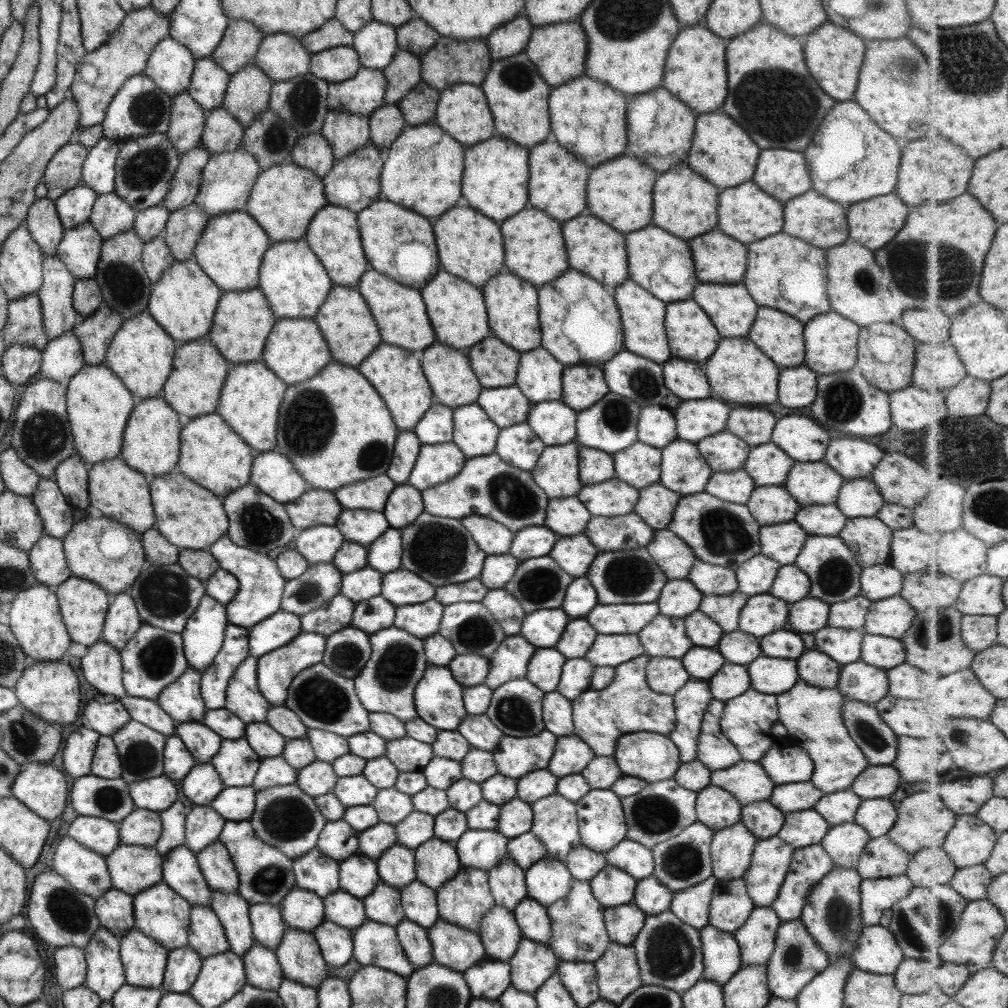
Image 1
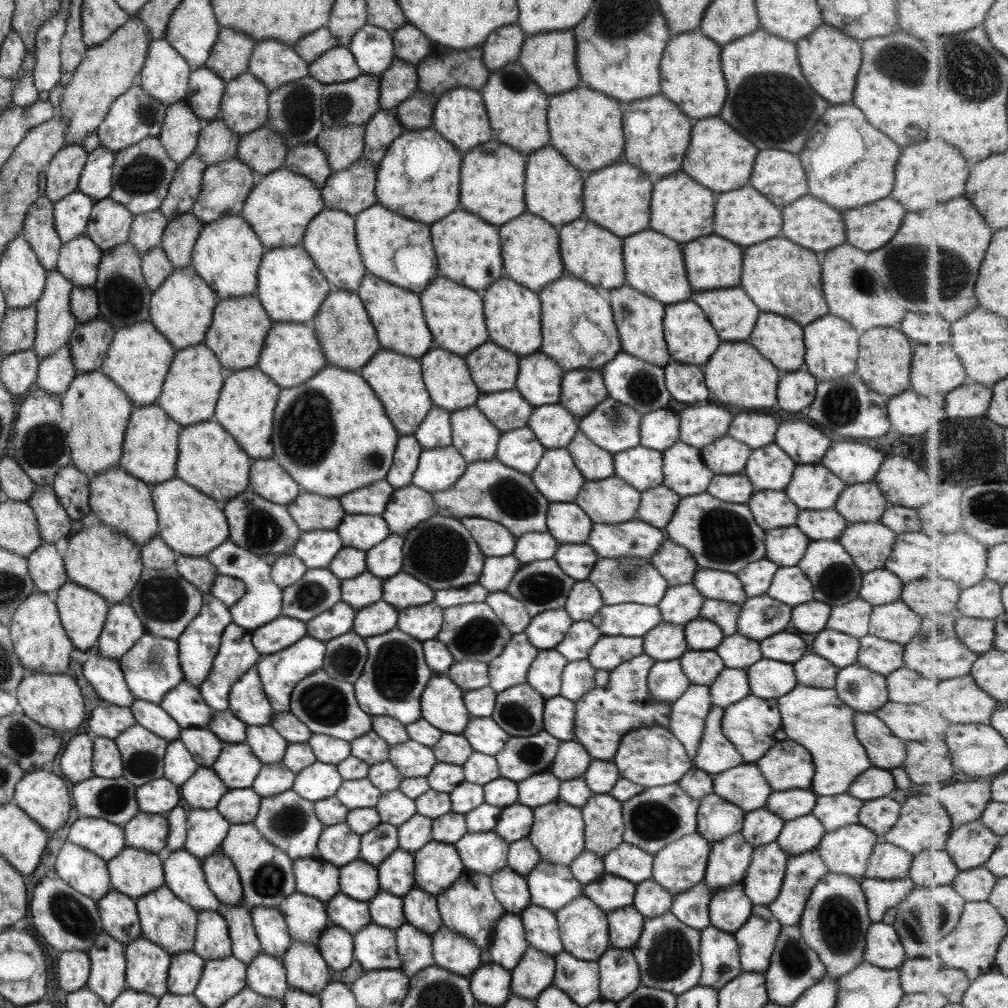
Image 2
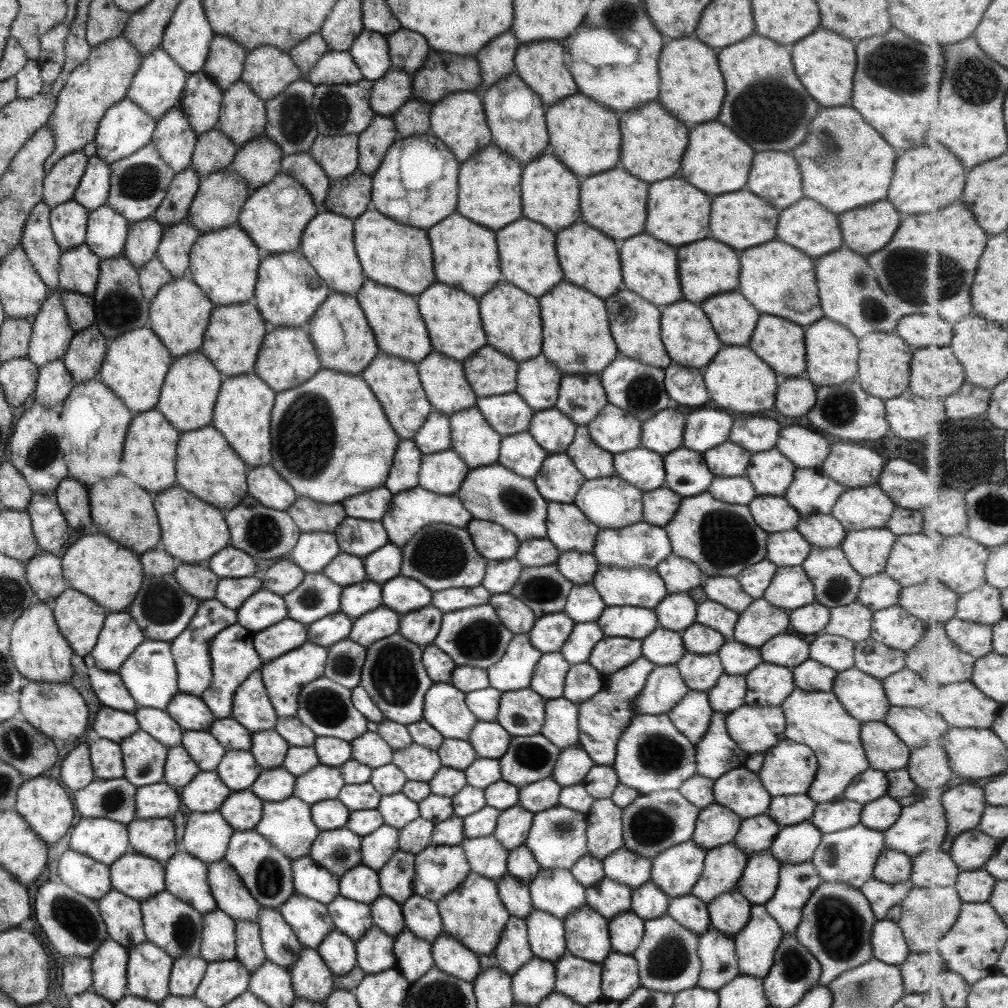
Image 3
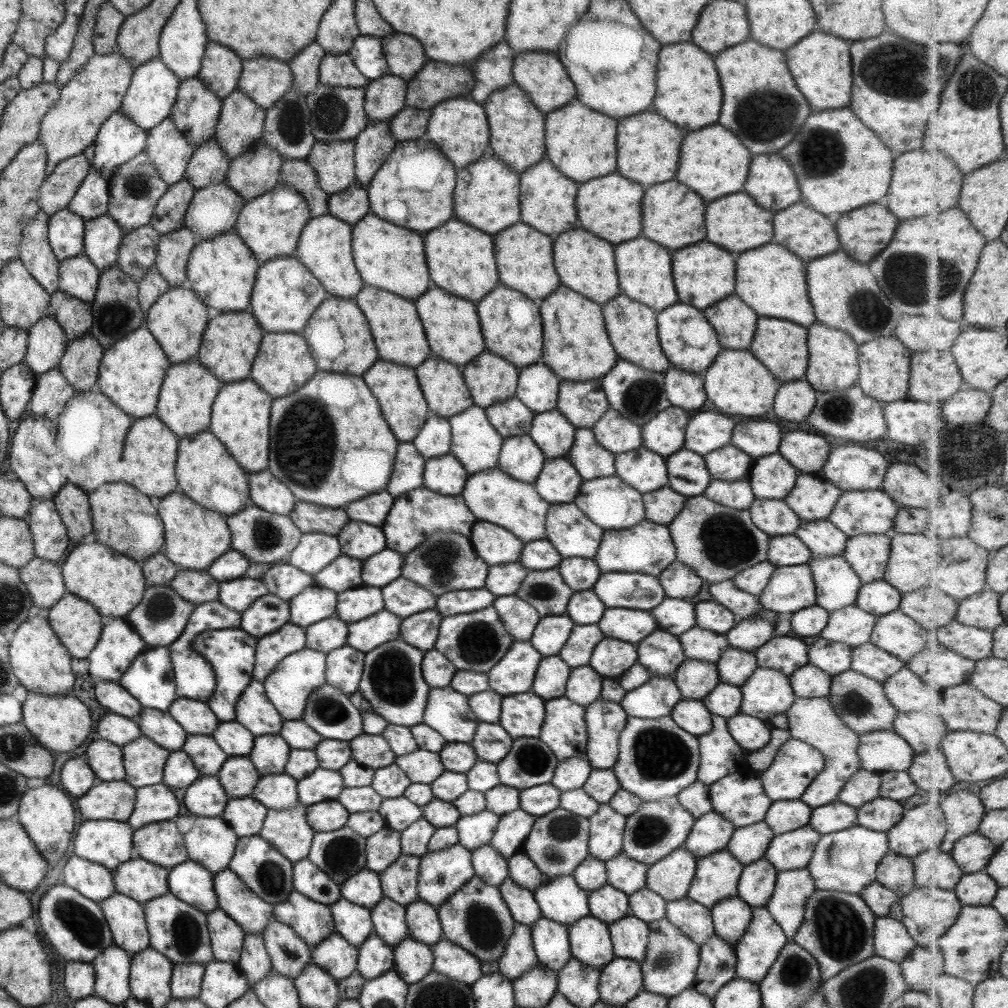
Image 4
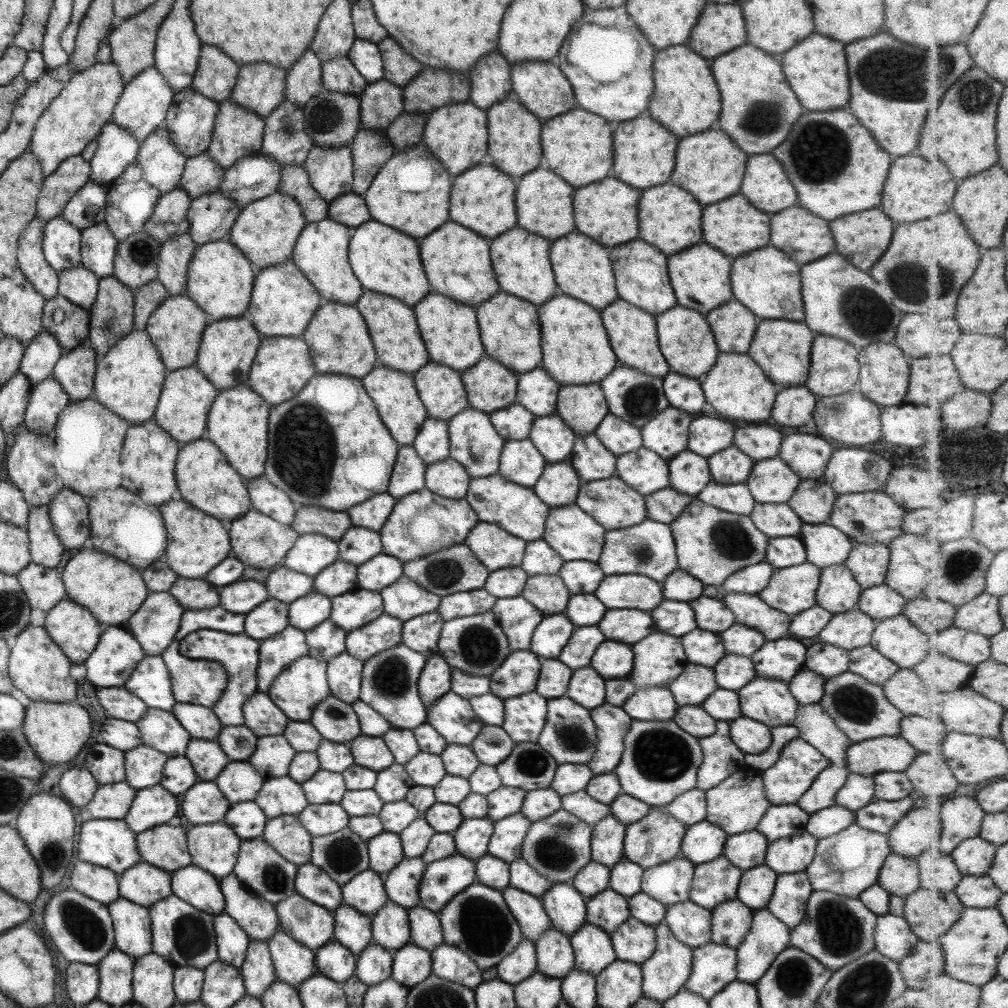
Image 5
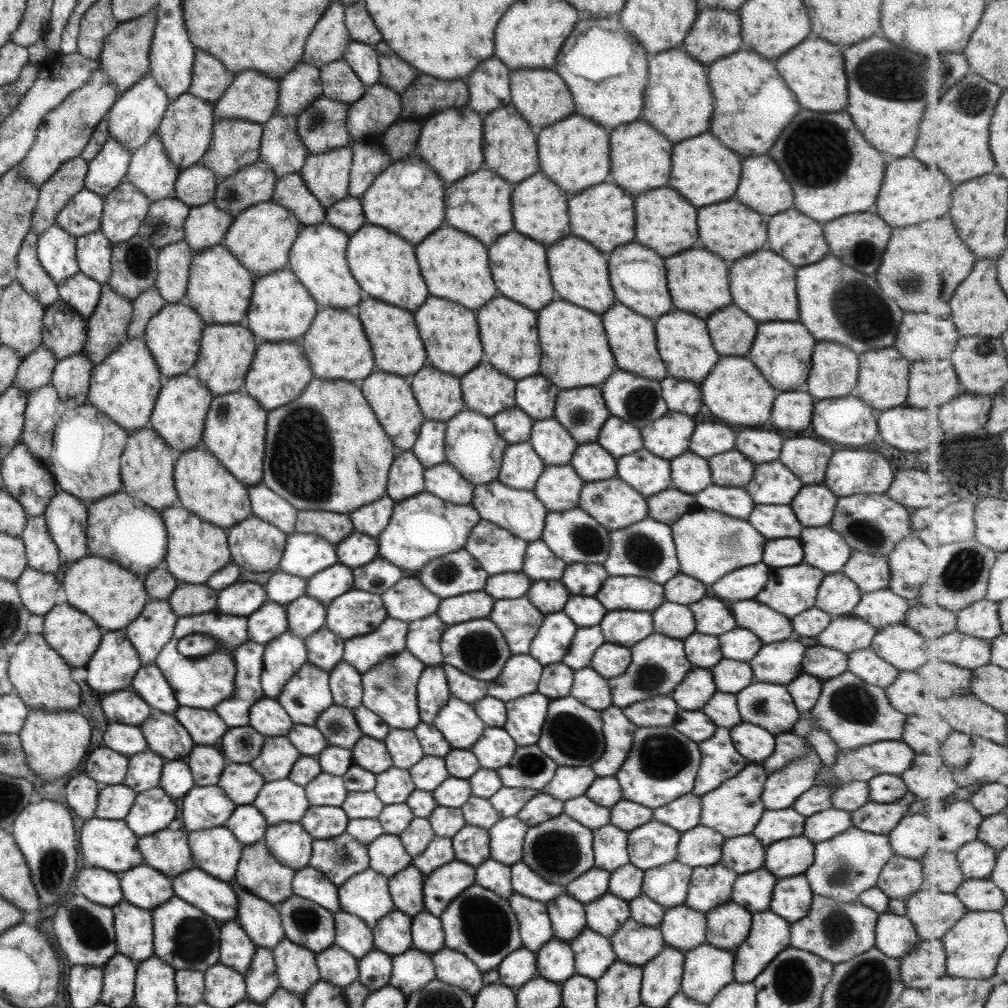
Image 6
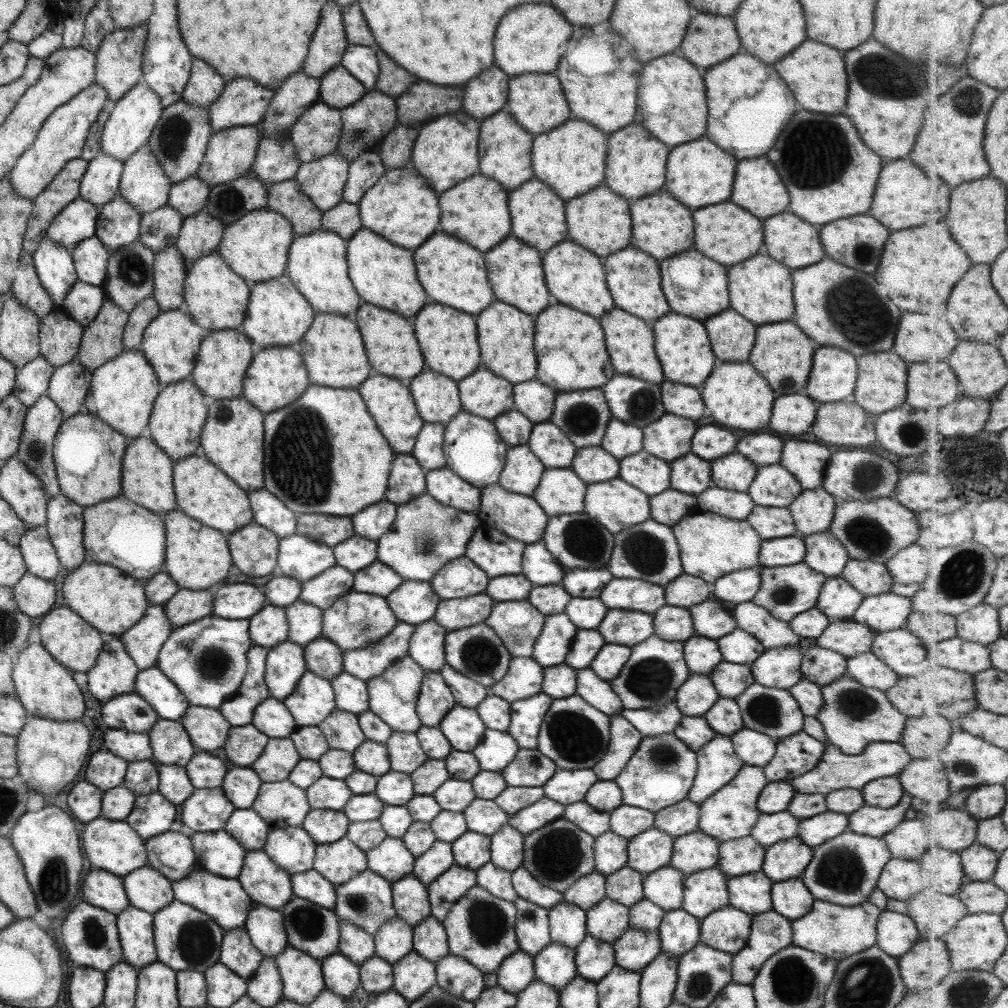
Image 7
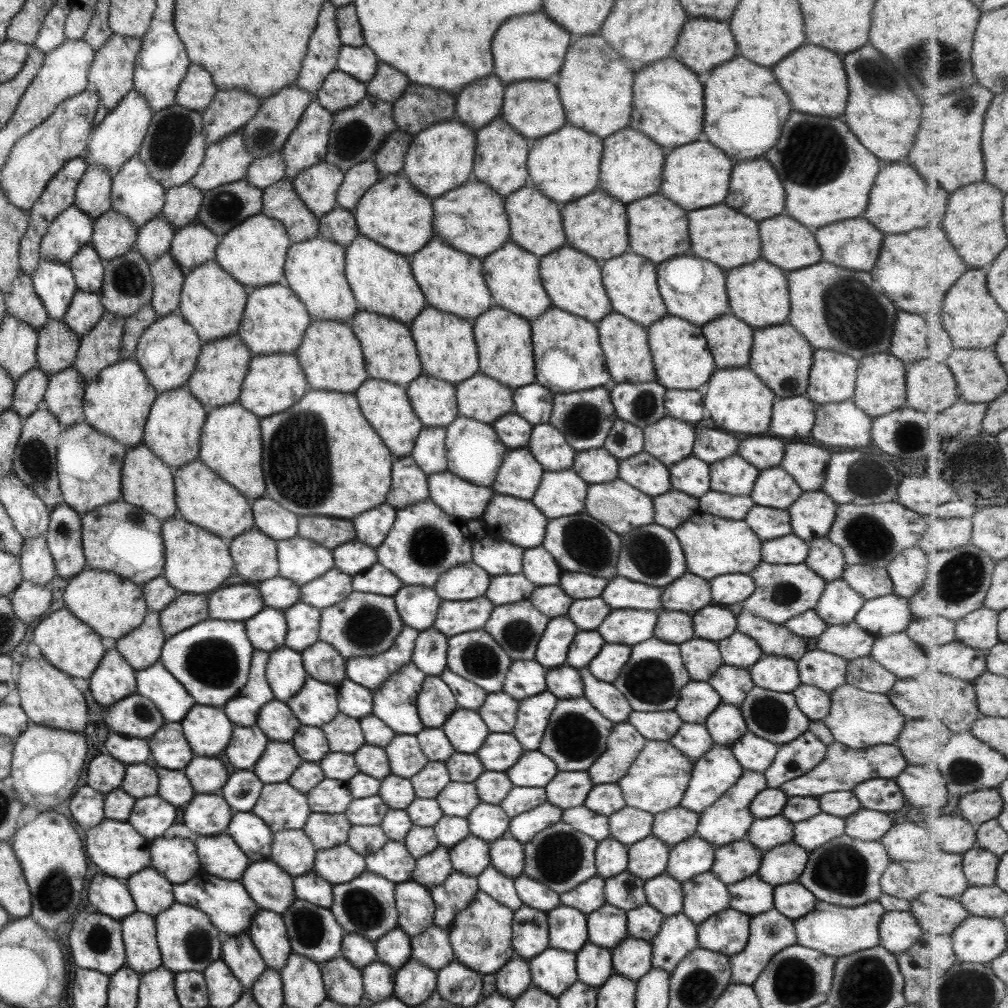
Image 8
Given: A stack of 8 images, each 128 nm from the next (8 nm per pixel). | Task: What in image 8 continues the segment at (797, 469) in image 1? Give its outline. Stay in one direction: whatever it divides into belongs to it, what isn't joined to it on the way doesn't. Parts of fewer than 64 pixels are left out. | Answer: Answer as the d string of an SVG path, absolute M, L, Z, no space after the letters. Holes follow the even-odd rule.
M821 490L802 492L787 513L791 533L807 543L826 537L835 519L835 503Z

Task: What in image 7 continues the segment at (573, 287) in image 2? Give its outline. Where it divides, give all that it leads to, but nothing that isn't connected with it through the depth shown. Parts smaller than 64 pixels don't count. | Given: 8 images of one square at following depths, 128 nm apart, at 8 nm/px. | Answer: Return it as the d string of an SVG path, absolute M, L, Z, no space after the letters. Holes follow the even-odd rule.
M554 301L534 316L533 319L533 350L535 358L537 358L537 380L541 384L547 384L549 388L553 388L554 391L560 393L600 388L608 380L611 380L615 372L609 364L609 360L607 360L603 331L597 319Z

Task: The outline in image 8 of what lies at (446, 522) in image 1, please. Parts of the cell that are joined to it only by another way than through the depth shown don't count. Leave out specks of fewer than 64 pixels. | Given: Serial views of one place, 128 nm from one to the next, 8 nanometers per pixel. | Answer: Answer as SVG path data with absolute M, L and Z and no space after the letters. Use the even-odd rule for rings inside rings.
M473 562L446 570L434 584L433 590L442 600L471 600L484 596L490 576Z

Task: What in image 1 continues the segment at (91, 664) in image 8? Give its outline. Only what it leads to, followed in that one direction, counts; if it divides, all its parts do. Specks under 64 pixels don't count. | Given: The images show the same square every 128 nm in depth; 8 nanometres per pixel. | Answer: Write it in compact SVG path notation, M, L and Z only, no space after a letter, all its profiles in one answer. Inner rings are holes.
M70 576L58 584L56 601L67 635L73 642L88 647L100 640L110 595L94 582Z

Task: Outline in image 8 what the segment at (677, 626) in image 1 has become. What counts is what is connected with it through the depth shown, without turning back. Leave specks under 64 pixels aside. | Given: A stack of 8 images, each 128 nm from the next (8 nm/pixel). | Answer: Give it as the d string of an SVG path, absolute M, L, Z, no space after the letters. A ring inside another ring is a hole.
M655 636L631 647L629 660L621 667L612 685L625 697L633 711L674 710L679 689L690 681L677 644L657 640Z

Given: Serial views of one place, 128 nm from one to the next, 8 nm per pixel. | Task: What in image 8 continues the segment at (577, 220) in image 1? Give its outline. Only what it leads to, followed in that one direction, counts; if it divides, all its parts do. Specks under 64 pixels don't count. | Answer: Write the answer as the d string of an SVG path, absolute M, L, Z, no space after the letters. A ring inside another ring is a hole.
M565 245L539 257L538 270L539 279L547 293L551 307L593 323L612 311L601 281L600 262L590 256Z

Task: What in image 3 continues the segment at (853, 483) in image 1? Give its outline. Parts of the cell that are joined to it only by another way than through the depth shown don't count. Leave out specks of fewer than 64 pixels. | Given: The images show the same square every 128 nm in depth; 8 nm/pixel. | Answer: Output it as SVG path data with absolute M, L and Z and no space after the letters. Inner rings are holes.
M867 486L842 492L830 514L849 532L884 528L894 508L893 502L877 486Z

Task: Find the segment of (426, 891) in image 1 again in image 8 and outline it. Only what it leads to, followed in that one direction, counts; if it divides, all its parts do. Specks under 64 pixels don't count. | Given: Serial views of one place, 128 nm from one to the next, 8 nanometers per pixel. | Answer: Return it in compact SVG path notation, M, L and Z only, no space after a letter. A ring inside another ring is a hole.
M431 925L421 934L410 937L410 958L423 967L435 970L436 974L454 960L448 932Z

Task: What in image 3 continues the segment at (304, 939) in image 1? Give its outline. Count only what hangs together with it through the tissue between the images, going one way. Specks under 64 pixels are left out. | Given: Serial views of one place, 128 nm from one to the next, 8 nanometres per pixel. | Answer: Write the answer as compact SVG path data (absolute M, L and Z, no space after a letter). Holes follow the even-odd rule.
M303 947L295 965L288 970L294 997L323 1006L325 1000L333 992L333 978L330 970L325 967L316 949Z

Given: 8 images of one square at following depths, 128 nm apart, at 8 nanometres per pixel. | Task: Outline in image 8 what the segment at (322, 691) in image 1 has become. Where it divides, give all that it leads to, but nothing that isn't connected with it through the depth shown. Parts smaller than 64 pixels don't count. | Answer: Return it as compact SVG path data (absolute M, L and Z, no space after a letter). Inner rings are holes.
M337 713L331 722L320 728L331 752L352 755L364 742L358 719Z

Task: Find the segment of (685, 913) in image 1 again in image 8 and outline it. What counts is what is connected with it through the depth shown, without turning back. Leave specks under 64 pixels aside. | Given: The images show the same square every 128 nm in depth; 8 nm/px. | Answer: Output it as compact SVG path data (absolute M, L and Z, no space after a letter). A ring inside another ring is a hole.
M682 912L665 916L659 932L648 943L651 967L671 973L679 961L697 947L696 925Z

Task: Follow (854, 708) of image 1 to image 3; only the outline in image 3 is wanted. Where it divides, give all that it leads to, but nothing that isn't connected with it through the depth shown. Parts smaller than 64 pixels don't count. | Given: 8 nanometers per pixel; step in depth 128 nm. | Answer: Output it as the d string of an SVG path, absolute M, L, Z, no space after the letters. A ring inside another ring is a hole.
M884 722L861 723L860 741L869 769L885 773L907 767L911 750Z

